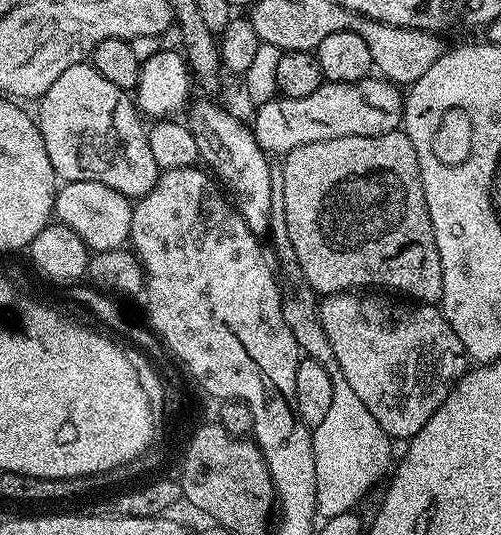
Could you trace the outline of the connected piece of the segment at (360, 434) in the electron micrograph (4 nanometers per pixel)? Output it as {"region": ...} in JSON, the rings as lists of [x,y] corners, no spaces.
{"region":[[[295,278],[291,289],[288,292],[286,289],[281,299],[285,326],[289,326],[306,359],[316,360],[317,363],[325,365],[333,382],[333,402],[329,405],[329,411],[326,412],[323,421],[311,434],[313,470],[317,470],[315,510],[320,517],[330,518],[358,509],[370,493],[367,491],[379,479],[382,481],[388,475],[393,464],[393,459],[391,460],[393,441],[385,434],[385,430],[381,430],[377,418],[373,418],[373,414],[365,410],[365,402],[361,402],[361,398],[353,394],[353,386],[345,382],[345,374],[341,374],[337,366],[333,346],[329,346],[329,338],[319,321],[317,294],[314,290],[303,283],[302,279]]]}

